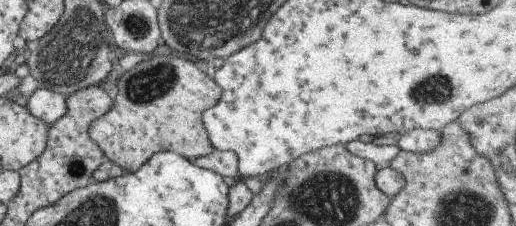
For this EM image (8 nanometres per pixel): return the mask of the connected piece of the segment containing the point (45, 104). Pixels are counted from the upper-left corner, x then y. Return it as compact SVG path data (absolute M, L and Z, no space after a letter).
M48 89L36 90L25 103L24 109L32 117L39 117L43 123L51 125L67 111L65 96Z

